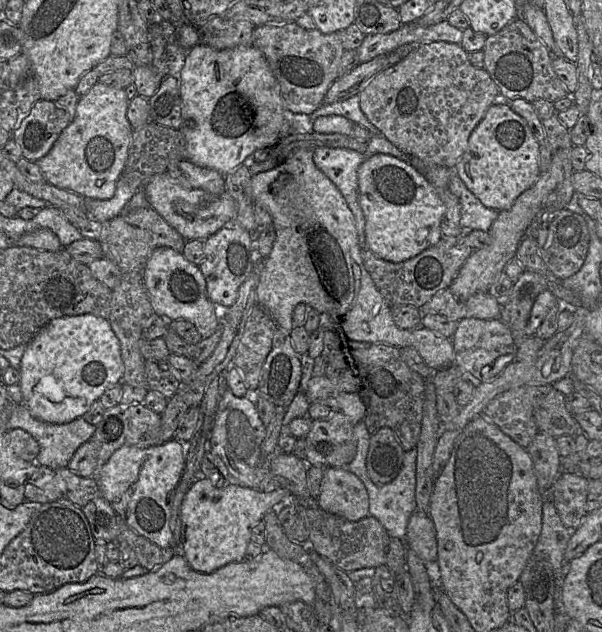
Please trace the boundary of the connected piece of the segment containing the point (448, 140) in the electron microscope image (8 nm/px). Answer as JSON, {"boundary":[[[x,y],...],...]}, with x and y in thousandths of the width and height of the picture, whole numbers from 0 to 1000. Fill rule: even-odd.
{"boundary":[[[736,65],[691,73],[664,98],[623,119],[596,150],[603,179],[628,203],[631,212],[658,233],[711,261],[752,267],[772,242],[782,210],[809,174],[837,158],[812,116],[806,109],[787,106],[779,85],[764,70]]]}

